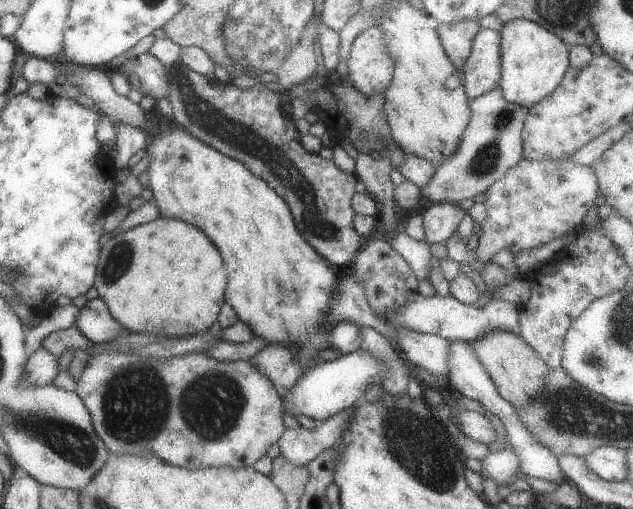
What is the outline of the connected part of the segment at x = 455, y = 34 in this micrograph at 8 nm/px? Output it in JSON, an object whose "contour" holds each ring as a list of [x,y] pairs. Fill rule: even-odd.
{"contour":[[[477,20],[457,21],[449,24],[435,23],[440,45],[456,69],[459,69],[468,57],[472,38],[479,29]]]}

